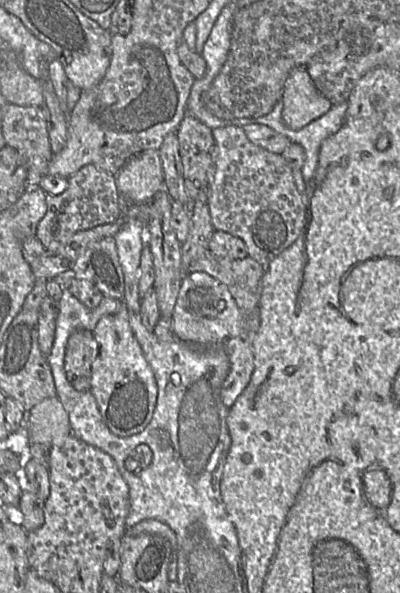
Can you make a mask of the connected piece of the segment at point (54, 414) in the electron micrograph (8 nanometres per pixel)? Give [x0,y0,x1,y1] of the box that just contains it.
[25,396,72,447]

